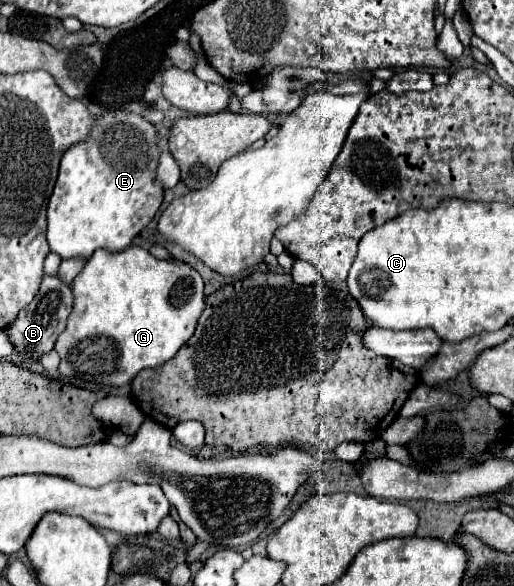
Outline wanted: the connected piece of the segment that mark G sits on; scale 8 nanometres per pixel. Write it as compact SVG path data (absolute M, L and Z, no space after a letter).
M131 245L121 253L99 249L73 281L73 309L69 313L65 331L55 343L55 351L61 357L59 373L63 379L77 377L81 381L123 387L131 383L139 371L161 367L173 359L181 345L193 335L203 309L203 279L187 263L159 261L137 245Z

